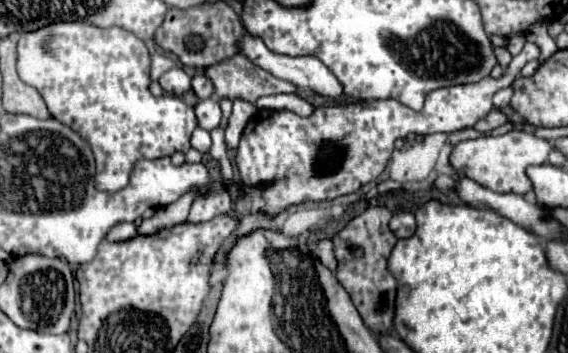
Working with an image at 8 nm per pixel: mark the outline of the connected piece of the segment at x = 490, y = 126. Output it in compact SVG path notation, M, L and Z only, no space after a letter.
M493 108L493 110L485 116L485 120L479 120L473 128L475 128L475 130L479 130L479 132L489 134L491 130L495 130L497 126L501 126L501 124L505 124L505 122L507 122L507 116L505 116L501 110Z

